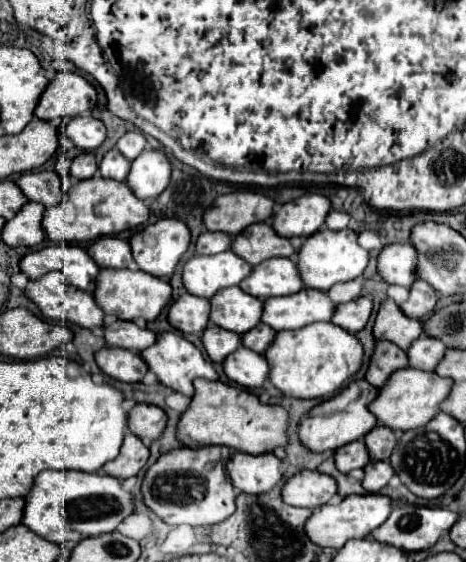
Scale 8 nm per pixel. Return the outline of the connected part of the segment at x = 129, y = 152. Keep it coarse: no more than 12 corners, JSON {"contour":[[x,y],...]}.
{"contour":[[127,132],[117,148],[127,160],[135,160],[147,140],[141,132]]}

